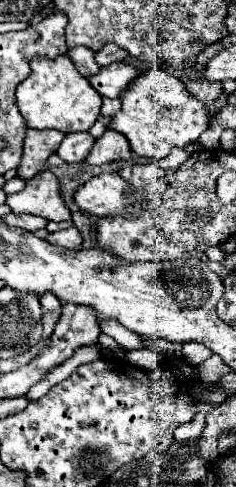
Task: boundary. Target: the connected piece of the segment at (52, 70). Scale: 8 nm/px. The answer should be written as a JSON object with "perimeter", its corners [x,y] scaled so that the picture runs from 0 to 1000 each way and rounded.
{"perimeter":[[[288,113],[237,117],[229,125],[195,125],[195,117],[161,117],[161,125],[127,125],[127,158],[93,166],[68,183],[68,216],[110,244],[127,265],[246,265],[263,273],[373,269],[381,257],[424,236],[432,203],[398,187],[398,179],[314,142],[314,129]]]}

